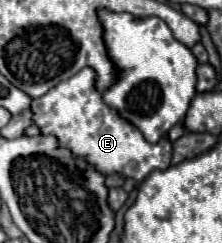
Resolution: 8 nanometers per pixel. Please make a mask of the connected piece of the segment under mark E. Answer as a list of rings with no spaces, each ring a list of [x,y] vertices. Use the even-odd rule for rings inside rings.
[[[83,68],[79,74],[75,74],[69,80],[59,82],[57,86],[53,86],[53,90],[49,90],[45,96],[33,100],[31,104],[33,108],[33,122],[41,128],[41,134],[53,134],[59,138],[59,144],[69,148],[75,156],[85,156],[91,164],[97,166],[97,170],[101,170],[103,174],[113,174],[113,172],[121,172],[125,178],[133,178],[137,182],[141,182],[145,176],[149,176],[153,170],[165,170],[171,162],[171,152],[169,152],[169,140],[163,138],[157,144],[145,142],[143,134],[131,126],[129,122],[125,122],[115,110],[111,110],[109,106],[103,104],[101,94],[95,88],[95,72],[91,68]]]

